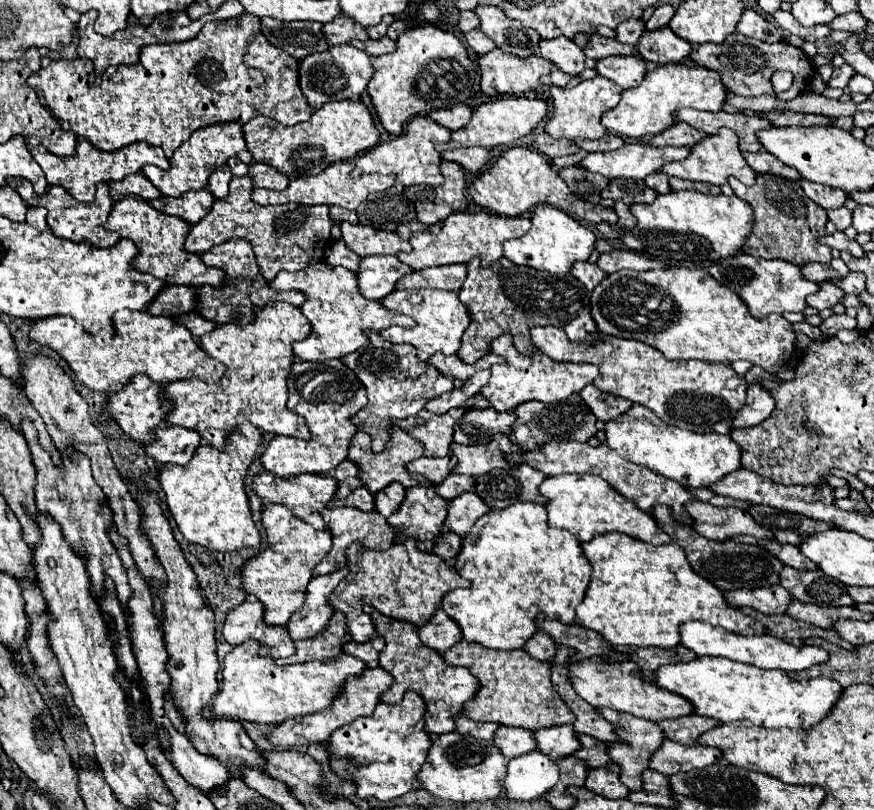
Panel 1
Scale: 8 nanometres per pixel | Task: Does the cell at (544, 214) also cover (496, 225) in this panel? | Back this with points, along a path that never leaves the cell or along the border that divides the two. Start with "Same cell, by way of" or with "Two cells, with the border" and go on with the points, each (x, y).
Two cells, with the border (503, 255), (502, 246), (505, 244), (505, 241), (521, 239), (521, 237), (525, 237), (529, 233), (529, 229), (531, 229), (529, 215)

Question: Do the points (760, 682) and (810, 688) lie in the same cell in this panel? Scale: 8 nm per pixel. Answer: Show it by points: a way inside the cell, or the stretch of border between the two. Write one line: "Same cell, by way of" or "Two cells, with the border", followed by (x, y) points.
Same cell, by way of (799, 701)

